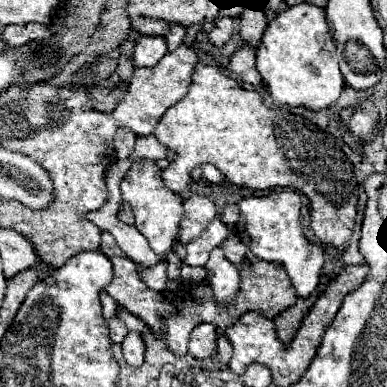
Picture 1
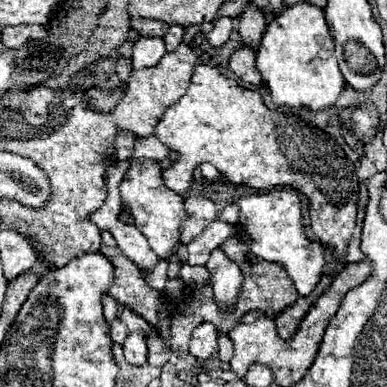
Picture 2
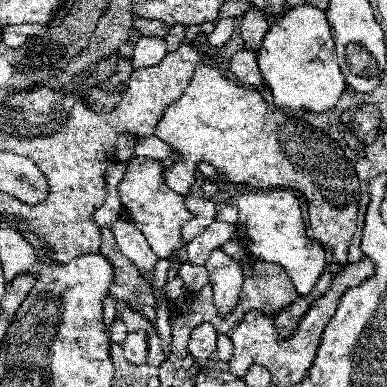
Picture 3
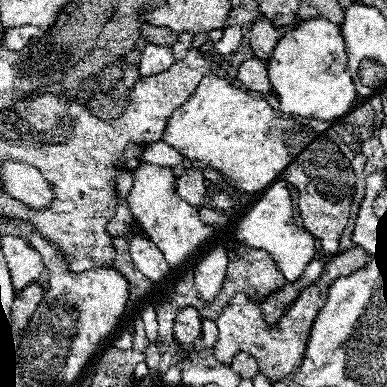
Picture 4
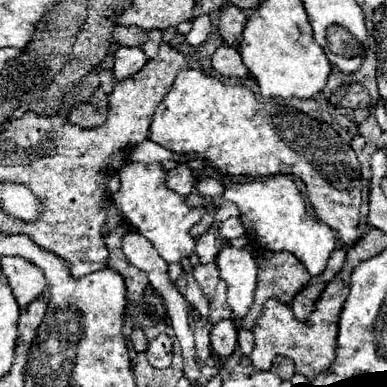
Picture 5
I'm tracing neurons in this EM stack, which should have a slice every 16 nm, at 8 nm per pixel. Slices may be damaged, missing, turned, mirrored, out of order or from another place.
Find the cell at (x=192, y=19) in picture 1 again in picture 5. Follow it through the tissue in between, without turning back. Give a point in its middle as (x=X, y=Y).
(x=163, y=1)

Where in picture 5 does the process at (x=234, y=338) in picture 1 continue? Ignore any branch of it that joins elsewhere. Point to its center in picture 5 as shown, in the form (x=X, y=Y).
(x=312, y=344)

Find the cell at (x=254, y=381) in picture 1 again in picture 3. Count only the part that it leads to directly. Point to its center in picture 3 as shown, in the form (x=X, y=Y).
(x=257, y=378)

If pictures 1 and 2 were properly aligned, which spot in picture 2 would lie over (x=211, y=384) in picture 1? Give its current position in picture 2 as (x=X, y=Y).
(x=212, y=384)

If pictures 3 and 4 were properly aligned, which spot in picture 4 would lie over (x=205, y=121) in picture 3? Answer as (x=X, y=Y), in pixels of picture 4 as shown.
(x=211, y=127)

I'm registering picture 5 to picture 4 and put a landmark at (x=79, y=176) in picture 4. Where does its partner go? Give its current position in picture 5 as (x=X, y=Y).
(x=68, y=185)

